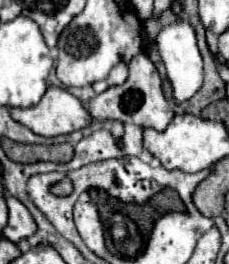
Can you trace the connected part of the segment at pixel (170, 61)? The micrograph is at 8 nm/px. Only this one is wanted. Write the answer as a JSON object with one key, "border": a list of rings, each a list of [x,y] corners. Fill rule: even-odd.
{"border":[[[179,20],[157,36],[157,50],[165,62],[167,76],[175,86],[175,100],[189,100],[203,84],[203,59],[193,28]]]}

